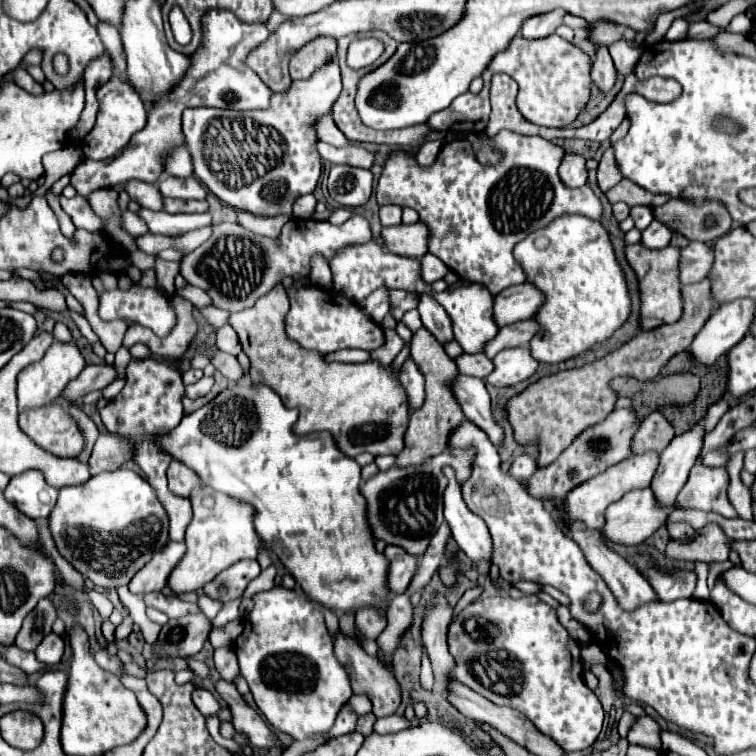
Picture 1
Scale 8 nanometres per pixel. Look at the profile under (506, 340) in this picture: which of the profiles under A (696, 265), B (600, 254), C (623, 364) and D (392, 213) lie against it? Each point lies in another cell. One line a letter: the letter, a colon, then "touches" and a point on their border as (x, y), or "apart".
A: apart
B: touches (537, 332)
C: apart
D: apart

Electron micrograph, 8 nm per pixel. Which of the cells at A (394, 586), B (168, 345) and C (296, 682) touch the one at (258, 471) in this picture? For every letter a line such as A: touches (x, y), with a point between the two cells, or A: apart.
A: touches (386, 573)
B: touches (166, 435)
C: touches (309, 598)

